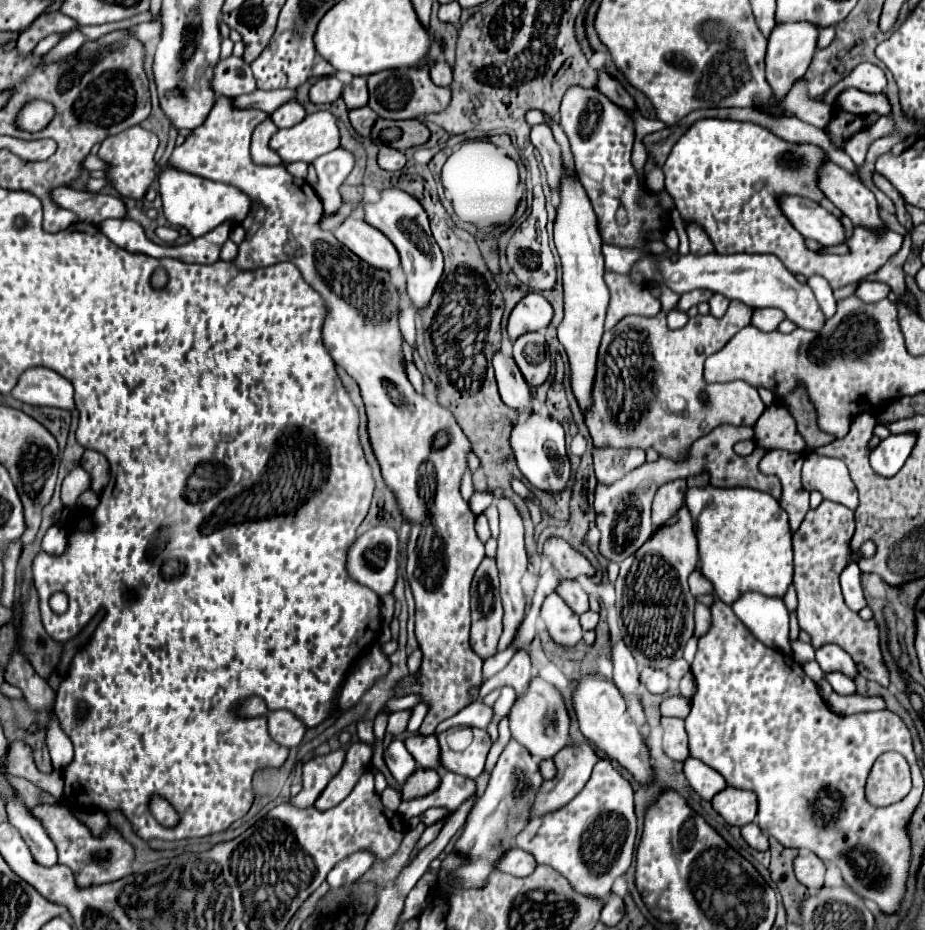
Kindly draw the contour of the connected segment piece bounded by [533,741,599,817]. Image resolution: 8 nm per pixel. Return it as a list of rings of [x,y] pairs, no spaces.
[[[569,743],[555,757],[557,777],[545,781],[537,793],[533,817],[557,811],[567,805],[589,781],[599,755],[591,743]]]

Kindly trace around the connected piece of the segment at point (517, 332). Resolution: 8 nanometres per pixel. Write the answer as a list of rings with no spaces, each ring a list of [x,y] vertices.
[[[529,293],[511,311],[507,321],[507,333],[511,339],[517,339],[521,337],[521,333],[541,331],[551,323],[551,317],[553,307],[549,305],[549,301],[539,293]]]

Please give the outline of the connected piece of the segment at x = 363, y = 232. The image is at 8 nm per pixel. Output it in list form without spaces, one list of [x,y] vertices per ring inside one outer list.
[[[347,217],[345,223],[335,231],[335,237],[365,263],[375,265],[375,269],[393,271],[401,265],[395,245],[363,219]]]

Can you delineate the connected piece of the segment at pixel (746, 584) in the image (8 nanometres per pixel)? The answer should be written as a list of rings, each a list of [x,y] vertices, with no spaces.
[[[705,485],[689,487],[685,505],[695,521],[701,573],[713,583],[721,601],[733,605],[747,591],[759,591],[767,597],[783,597],[787,593],[793,577],[791,529],[787,513],[777,499],[747,487],[719,489]]]

